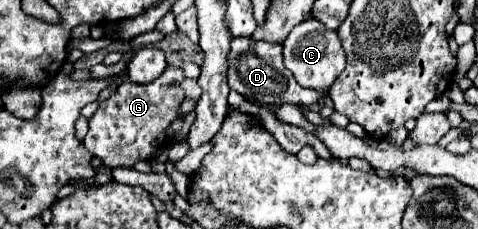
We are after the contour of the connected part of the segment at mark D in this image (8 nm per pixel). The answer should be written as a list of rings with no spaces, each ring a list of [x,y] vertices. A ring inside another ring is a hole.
[[[250,36],[232,38],[228,52],[228,86],[242,94],[246,100],[256,100],[264,104],[316,104],[326,92],[314,92],[310,88],[300,88],[292,72],[288,72],[282,64],[282,46],[256,42]]]

